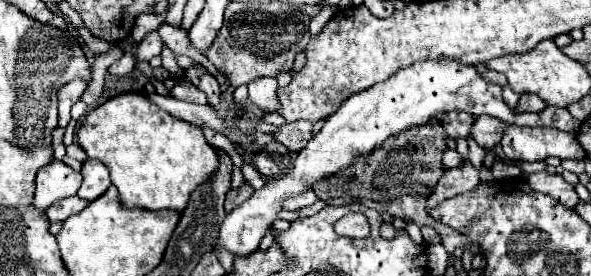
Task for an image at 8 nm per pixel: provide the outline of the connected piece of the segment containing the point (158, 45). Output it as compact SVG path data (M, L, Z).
M152 31L140 41L136 55L134 55L134 61L150 61L152 57L160 55L160 51L162 51L162 39L160 39L158 31Z

